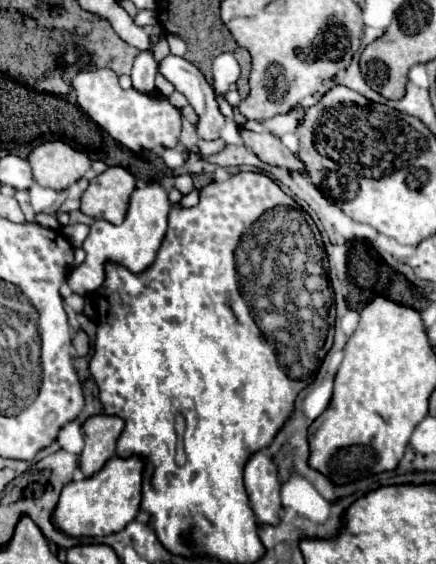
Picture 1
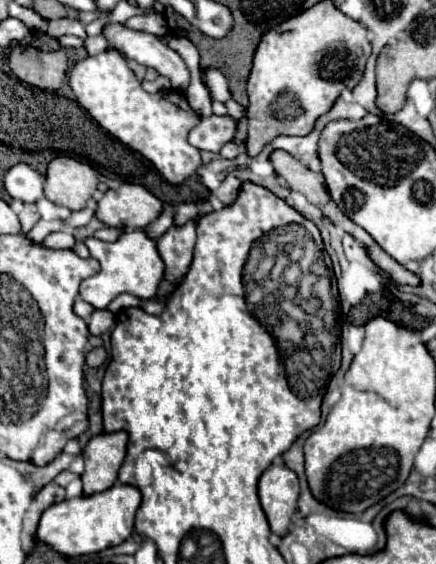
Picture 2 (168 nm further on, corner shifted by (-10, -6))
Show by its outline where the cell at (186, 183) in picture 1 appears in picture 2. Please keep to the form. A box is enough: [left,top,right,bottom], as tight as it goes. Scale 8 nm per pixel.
[174,202,198,226]

